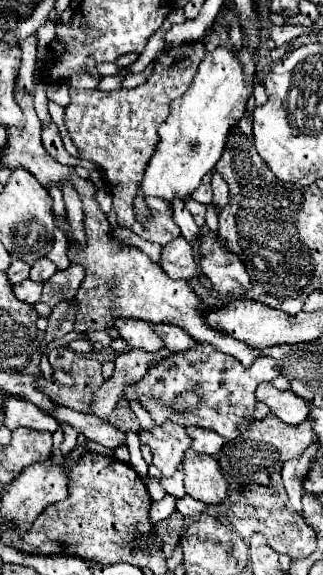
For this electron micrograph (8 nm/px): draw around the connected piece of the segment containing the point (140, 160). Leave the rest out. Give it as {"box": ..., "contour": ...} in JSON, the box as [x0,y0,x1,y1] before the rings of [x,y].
{"box":[64,39,206,245],"contour":[[[204,39],[196,41],[196,43],[188,43],[192,45],[192,55],[188,55],[188,47],[186,45],[178,45],[178,47],[170,47],[166,49],[158,61],[154,63],[154,69],[148,77],[146,83],[134,87],[134,89],[116,89],[116,91],[102,91],[102,89],[70,89],[70,105],[66,105],[66,117],[64,117],[64,125],[66,129],[70,131],[70,137],[74,141],[74,145],[80,149],[80,157],[86,159],[86,161],[92,161],[100,167],[100,171],[104,173],[106,181],[108,181],[108,189],[112,193],[112,209],[116,211],[116,221],[120,227],[126,227],[126,229],[134,229],[136,235],[140,235],[142,239],[148,239],[148,241],[154,241],[154,243],[160,243],[160,245],[166,245],[176,239],[180,235],[178,231],[178,225],[176,225],[173,219],[173,212],[171,206],[158,199],[157,197],[146,197],[146,203],[152,211],[152,219],[148,225],[140,225],[136,223],[134,219],[134,213],[132,213],[132,201],[134,201],[134,195],[136,195],[136,189],[138,189],[138,183],[142,181],[142,175],[144,175],[144,169],[146,169],[146,163],[150,161],[156,145],[158,145],[158,125],[162,121],[166,121],[166,117],[170,115],[170,103],[180,97],[192,83],[196,71],[198,71],[198,65],[200,61],[204,59],[204,53],[206,53],[206,43]]]}

